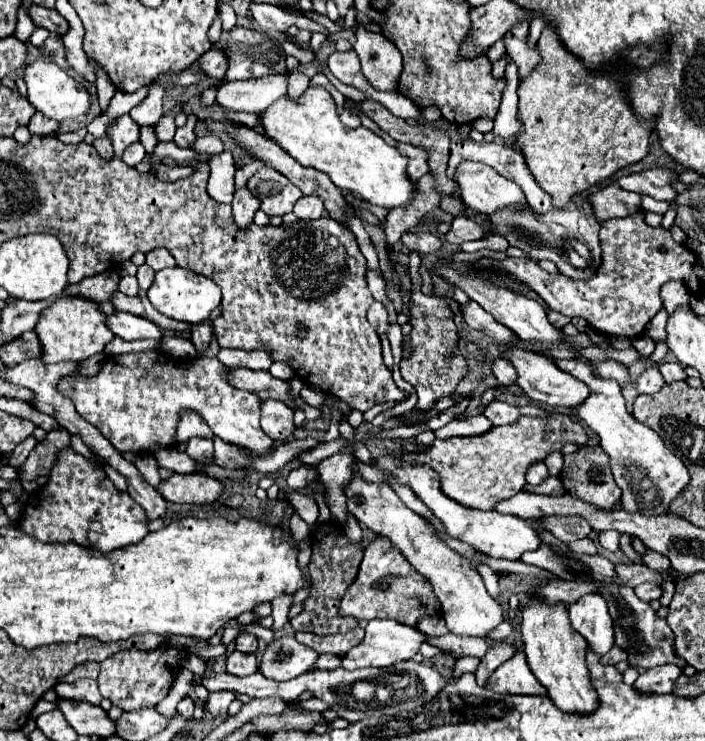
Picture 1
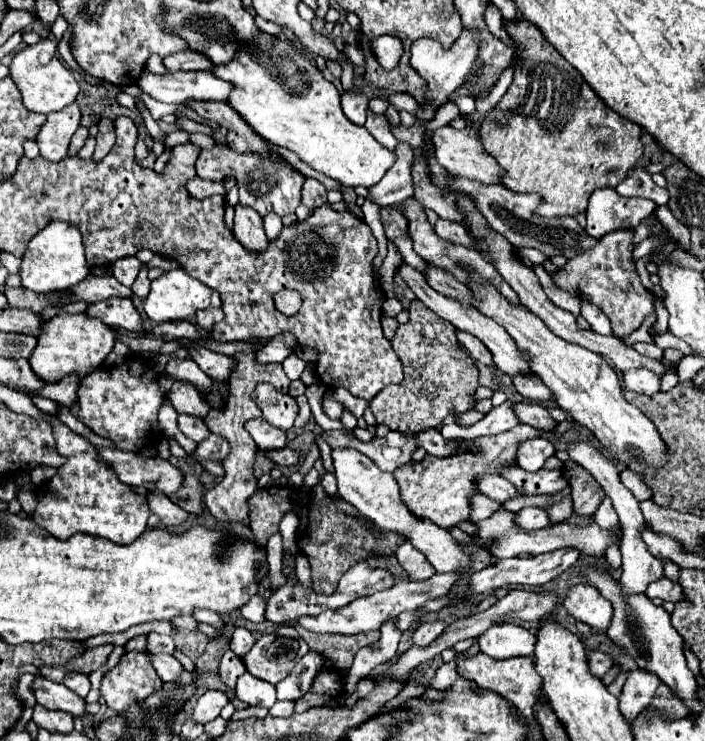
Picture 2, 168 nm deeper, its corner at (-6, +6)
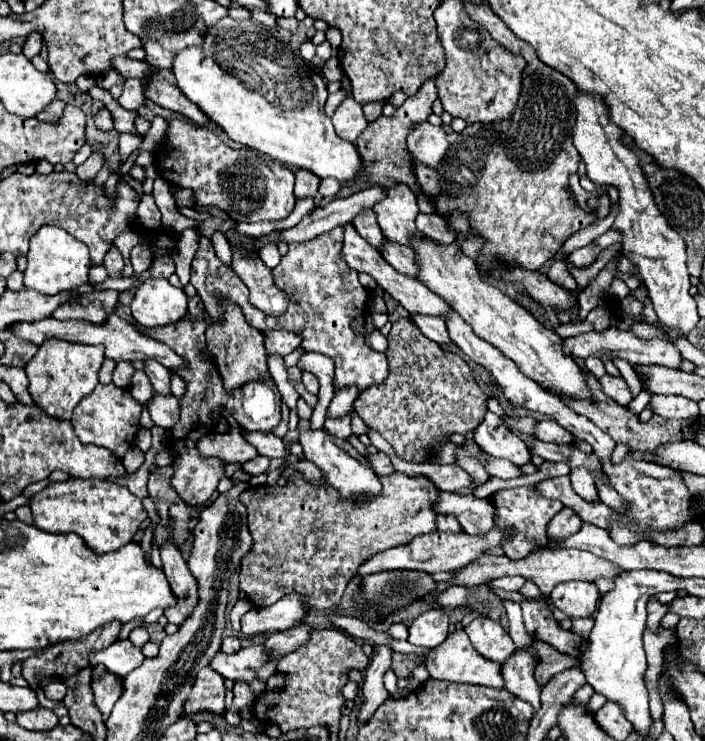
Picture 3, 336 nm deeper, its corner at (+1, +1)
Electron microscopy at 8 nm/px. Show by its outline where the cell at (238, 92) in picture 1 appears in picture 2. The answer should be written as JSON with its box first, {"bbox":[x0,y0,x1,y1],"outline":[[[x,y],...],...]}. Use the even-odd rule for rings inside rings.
{"bbox":[137,72,231,102],"outline":[[[143,72],[137,86],[159,102],[187,102],[187,100],[219,100],[227,102],[231,84],[217,78],[213,72],[167,72],[163,76],[153,76]]]}

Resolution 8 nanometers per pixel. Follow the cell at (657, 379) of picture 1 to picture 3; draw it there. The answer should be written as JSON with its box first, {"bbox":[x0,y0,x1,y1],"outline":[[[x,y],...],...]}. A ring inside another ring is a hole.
{"bbox":[600,375,632,405],"outline":[[[604,375],[600,379],[600,385],[602,385],[602,391],[606,391],[606,395],[610,399],[616,399],[616,403],[622,403],[622,405],[628,405],[632,401],[632,395],[630,395],[630,389],[626,385],[626,381],[622,377],[612,377],[612,375]]]}

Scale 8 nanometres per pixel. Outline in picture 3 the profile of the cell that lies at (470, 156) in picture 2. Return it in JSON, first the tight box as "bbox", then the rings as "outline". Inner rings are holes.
{"bbox":[406,121,448,167],"outline":[[[428,121],[414,125],[406,137],[406,145],[410,155],[428,167],[438,167],[448,149],[444,129],[434,127]]]}

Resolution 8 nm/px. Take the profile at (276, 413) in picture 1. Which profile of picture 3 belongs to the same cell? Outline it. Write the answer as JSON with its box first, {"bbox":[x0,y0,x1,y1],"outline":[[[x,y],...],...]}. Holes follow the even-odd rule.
{"bbox":[134,317,282,505],"outline":[[[184,317],[178,323],[164,325],[158,329],[146,329],[146,327],[138,327],[138,325],[134,325],[134,327],[142,335],[152,335],[152,339],[166,343],[176,355],[182,355],[186,359],[186,367],[180,367],[178,371],[174,371],[176,375],[180,375],[186,381],[186,393],[180,399],[180,409],[182,409],[180,421],[170,431],[168,449],[174,457],[174,461],[172,461],[174,475],[172,475],[170,483],[172,483],[174,491],[180,495],[180,499],[184,499],[184,503],[202,505],[214,495],[218,481],[224,477],[224,467],[216,467],[214,457],[202,457],[202,455],[198,455],[198,449],[196,449],[198,439],[202,439],[206,433],[212,431],[212,415],[226,411],[228,415],[232,415],[238,421],[240,427],[246,427],[246,431],[270,431],[272,427],[276,427],[280,423],[280,405],[282,405],[280,393],[272,379],[258,379],[258,381],[244,383],[234,393],[224,391],[222,377],[216,369],[216,361],[206,349],[204,331],[206,331],[208,323],[204,319]]]}

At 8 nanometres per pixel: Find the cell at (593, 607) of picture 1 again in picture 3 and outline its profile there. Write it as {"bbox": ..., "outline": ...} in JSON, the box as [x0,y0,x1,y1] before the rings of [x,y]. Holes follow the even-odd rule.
{"bbox":[550,581,600,617],"outline":[[[566,581],[550,593],[552,603],[568,617],[592,617],[600,591],[594,581]]]}

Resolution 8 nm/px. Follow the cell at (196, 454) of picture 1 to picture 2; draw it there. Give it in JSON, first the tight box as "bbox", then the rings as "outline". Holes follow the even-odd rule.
{"bbox":[179,414,211,444],"outline":[[[181,414],[181,416],[179,416],[179,428],[181,428],[181,432],[183,432],[187,438],[195,440],[197,444],[199,444],[199,442],[203,442],[203,440],[211,434],[211,432],[209,432],[209,428],[205,426],[205,422],[203,422],[201,418],[185,416],[185,414]]]}

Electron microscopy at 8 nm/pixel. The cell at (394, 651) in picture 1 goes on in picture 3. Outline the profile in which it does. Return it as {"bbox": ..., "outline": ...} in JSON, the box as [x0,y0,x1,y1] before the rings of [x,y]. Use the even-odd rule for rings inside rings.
{"bbox":[408,607,448,649],"outline":[[[440,607],[428,609],[418,615],[408,627],[408,641],[418,647],[434,649],[448,637],[448,613]]]}

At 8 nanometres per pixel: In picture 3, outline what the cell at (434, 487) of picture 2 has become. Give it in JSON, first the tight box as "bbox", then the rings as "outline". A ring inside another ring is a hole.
{"bbox":[240,471,438,611],"outline":[[[300,471],[290,475],[284,487],[248,487],[240,495],[240,501],[248,509],[248,529],[254,539],[252,551],[242,559],[240,565],[240,589],[246,593],[246,597],[254,605],[266,607],[274,605],[278,599],[282,599],[282,595],[298,593],[310,599],[310,607],[320,611],[332,609],[340,603],[348,581],[356,575],[358,567],[366,559],[390,547],[406,545],[410,539],[422,533],[436,531],[438,513],[434,513],[430,505],[436,501],[438,489],[432,481],[426,477],[408,477],[396,471],[378,479],[382,479],[382,495],[378,495],[378,499],[370,499],[366,507],[346,503],[346,499],[342,499],[342,495],[338,495],[338,491],[334,491],[324,477],[318,481],[308,481]]]}

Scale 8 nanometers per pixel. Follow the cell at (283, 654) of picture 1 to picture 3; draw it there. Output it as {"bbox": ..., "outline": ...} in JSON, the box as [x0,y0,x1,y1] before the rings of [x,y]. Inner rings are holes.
{"bbox":[210,645,278,695],"outline":[[[250,645],[232,655],[218,651],[218,655],[214,655],[210,661],[210,667],[224,675],[224,679],[248,681],[256,695],[264,693],[268,677],[276,673],[276,665],[278,659],[270,659],[264,645]]]}

